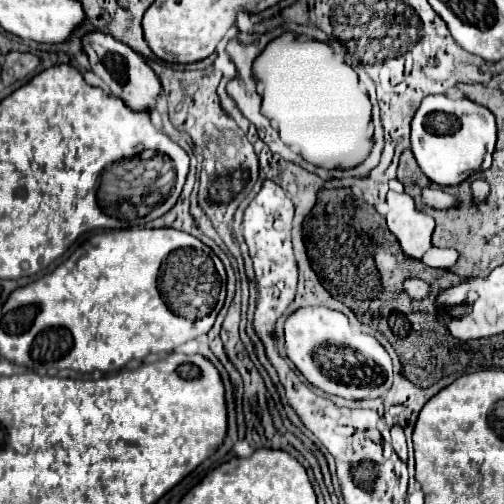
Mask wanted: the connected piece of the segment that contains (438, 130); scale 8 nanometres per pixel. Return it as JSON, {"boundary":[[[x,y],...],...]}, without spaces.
{"boundary":[[[442,94],[426,96],[410,122],[412,154],[424,176],[438,186],[458,186],[480,170],[486,146],[496,142],[494,114],[468,98],[452,100]]]}

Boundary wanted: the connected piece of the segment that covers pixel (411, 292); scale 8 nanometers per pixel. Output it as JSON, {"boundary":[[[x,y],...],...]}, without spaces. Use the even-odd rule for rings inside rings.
{"boundary":[[[416,278],[406,280],[406,282],[404,282],[404,288],[406,288],[408,296],[410,296],[410,298],[416,298],[416,300],[426,298],[428,292],[430,292],[430,286],[428,286],[426,282],[422,282],[422,280],[416,280]]]}

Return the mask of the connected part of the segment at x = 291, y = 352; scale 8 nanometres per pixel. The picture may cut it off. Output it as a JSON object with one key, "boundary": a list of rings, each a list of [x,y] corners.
{"boundary":[[[326,306],[300,308],[288,316],[286,324],[286,356],[304,374],[304,378],[324,390],[348,400],[378,398],[392,386],[392,360],[384,346],[370,334],[352,330],[342,312]]]}

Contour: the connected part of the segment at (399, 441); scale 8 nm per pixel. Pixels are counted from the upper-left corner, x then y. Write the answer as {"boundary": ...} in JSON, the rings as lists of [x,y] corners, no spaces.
{"boundary":[[[392,426],[392,446],[396,450],[396,454],[400,456],[402,462],[408,462],[408,450],[406,450],[406,438],[404,438],[404,430],[400,426]]]}

